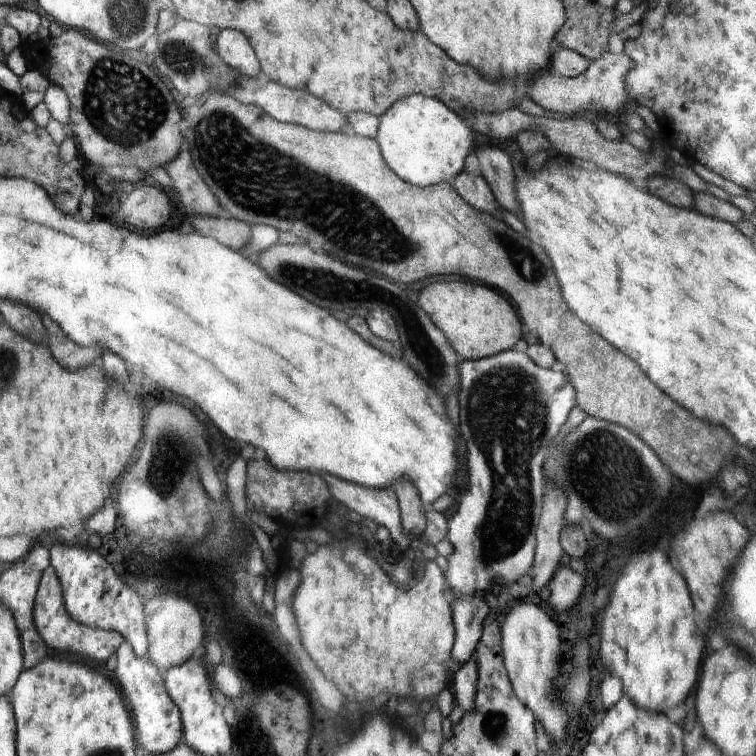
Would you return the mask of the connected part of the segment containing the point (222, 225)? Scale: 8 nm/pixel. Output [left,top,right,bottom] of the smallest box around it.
[187,215,252,251]

